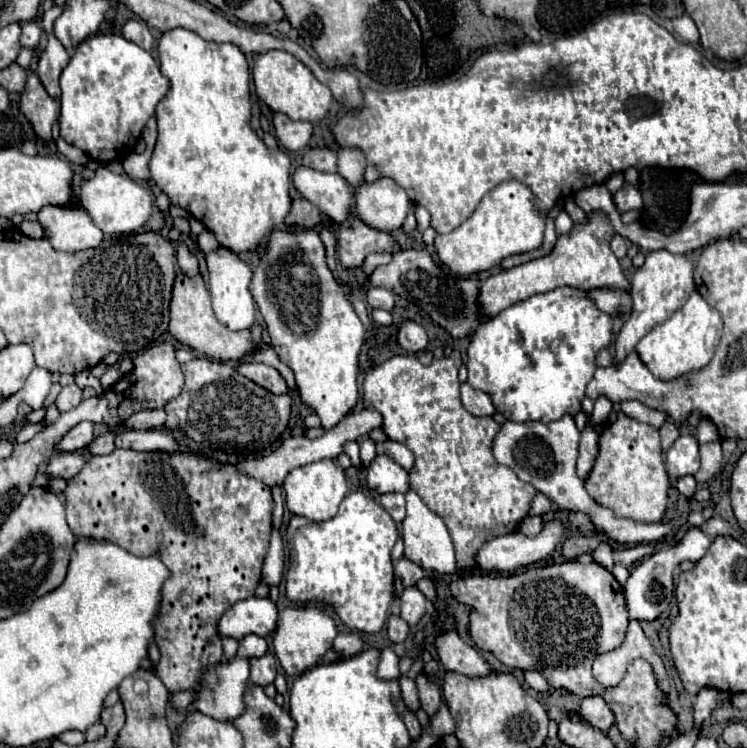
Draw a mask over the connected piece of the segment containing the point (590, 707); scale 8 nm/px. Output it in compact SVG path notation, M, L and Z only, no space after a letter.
M588 696L588 698L582 698L582 704L578 708L578 714L584 718L586 724L602 730L602 732L608 732L608 728L614 724L614 714L612 710L608 708L608 704L598 698L598 696Z

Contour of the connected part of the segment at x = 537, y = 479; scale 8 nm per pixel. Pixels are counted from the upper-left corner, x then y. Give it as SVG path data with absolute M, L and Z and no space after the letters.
M562 416L560 420L542 424L542 422L504 422L500 432L494 438L494 456L500 464L512 468L516 476L528 484L532 484L538 492L546 494L560 508L570 512L586 514L598 532L604 532L608 538L620 544L650 544L660 542L668 534L672 534L672 524L656 522L642 524L630 518L618 518L610 508L598 504L584 488L584 480L576 474L576 458L578 458L578 442L580 432L574 424L572 416Z

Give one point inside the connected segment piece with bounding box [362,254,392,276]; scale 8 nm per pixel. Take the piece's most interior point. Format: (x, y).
(373, 261)

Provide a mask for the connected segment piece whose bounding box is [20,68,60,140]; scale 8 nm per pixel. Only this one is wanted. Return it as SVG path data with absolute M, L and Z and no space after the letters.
M30 68L26 70L28 74L28 82L26 88L22 92L22 100L20 100L20 110L24 112L24 116L30 120L30 124L34 126L34 132L42 138L42 140L50 140L50 132L52 132L52 124L58 120L58 112L60 106L56 102L56 98L52 98L36 72L32 72Z

